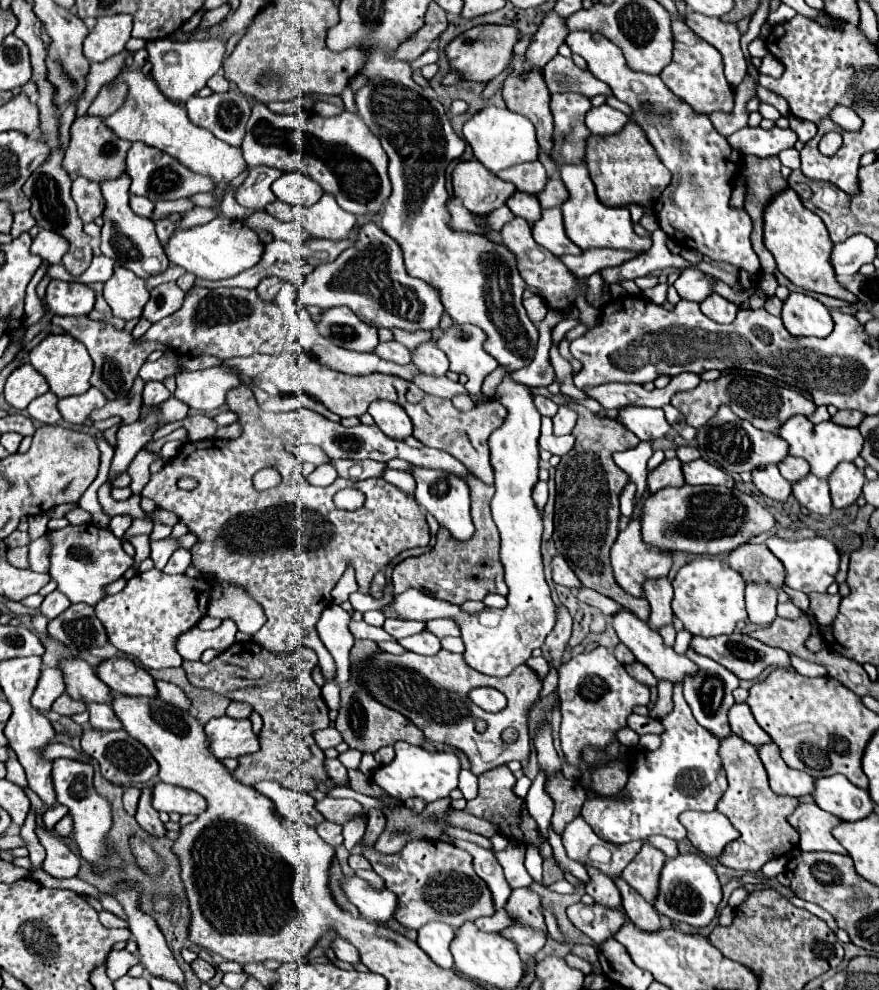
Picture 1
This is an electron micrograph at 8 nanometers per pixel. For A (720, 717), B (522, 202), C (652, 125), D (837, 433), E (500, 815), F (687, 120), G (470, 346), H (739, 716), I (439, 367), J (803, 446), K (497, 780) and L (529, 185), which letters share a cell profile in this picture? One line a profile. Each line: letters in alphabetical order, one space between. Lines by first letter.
A
B
C F
D J
E K
G
H
I
L

